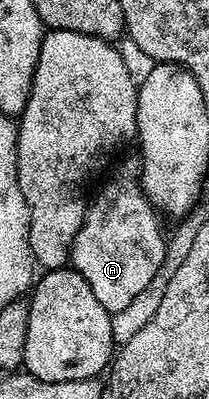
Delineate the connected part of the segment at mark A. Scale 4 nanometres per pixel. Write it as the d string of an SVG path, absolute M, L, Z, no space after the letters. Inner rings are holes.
M117 176L109 180L101 188L101 193L94 200L88 201L83 226L79 234L75 234L73 248L69 251L69 258L73 271L79 273L91 286L91 294L99 298L101 305L110 314L125 312L149 287L153 280L158 279L157 271L163 266L165 257L165 246L167 243L167 232L161 229L159 213L149 199L145 197L145 191L141 189L140 179L133 176Z

